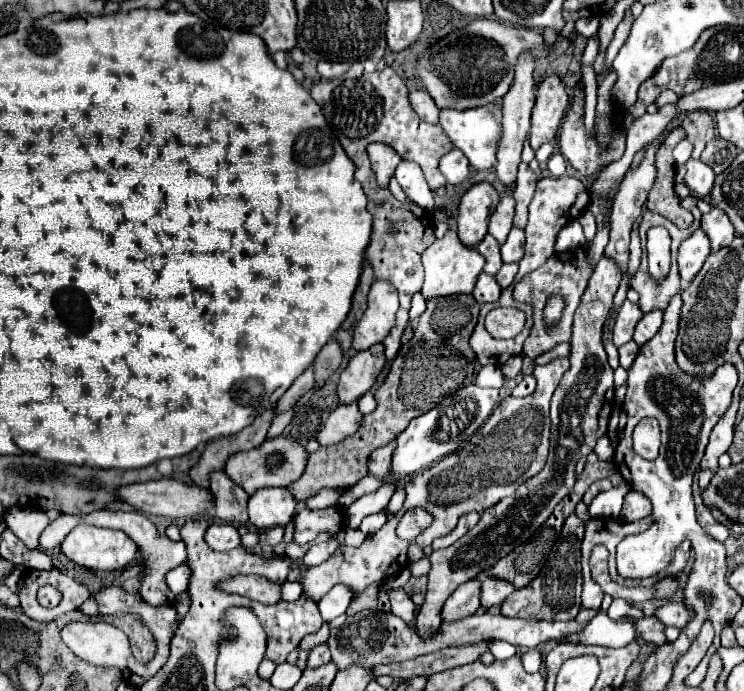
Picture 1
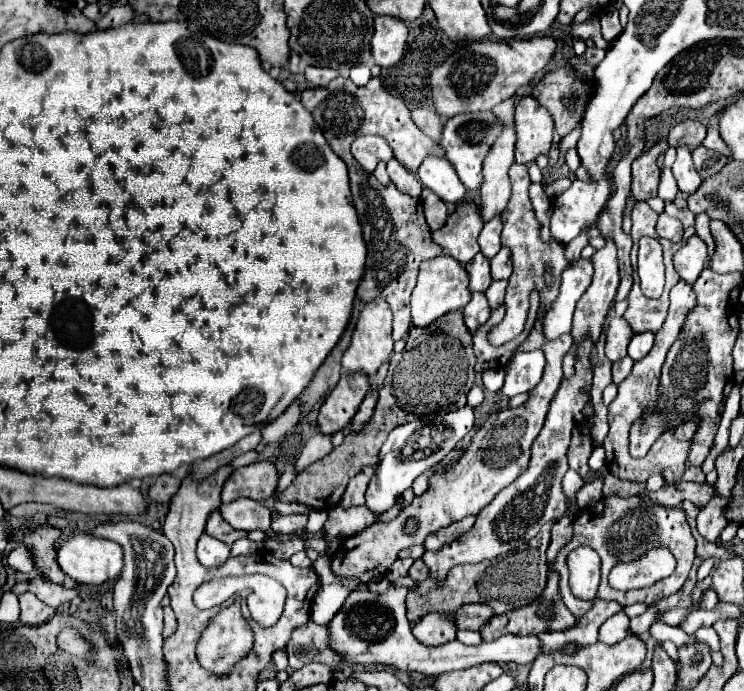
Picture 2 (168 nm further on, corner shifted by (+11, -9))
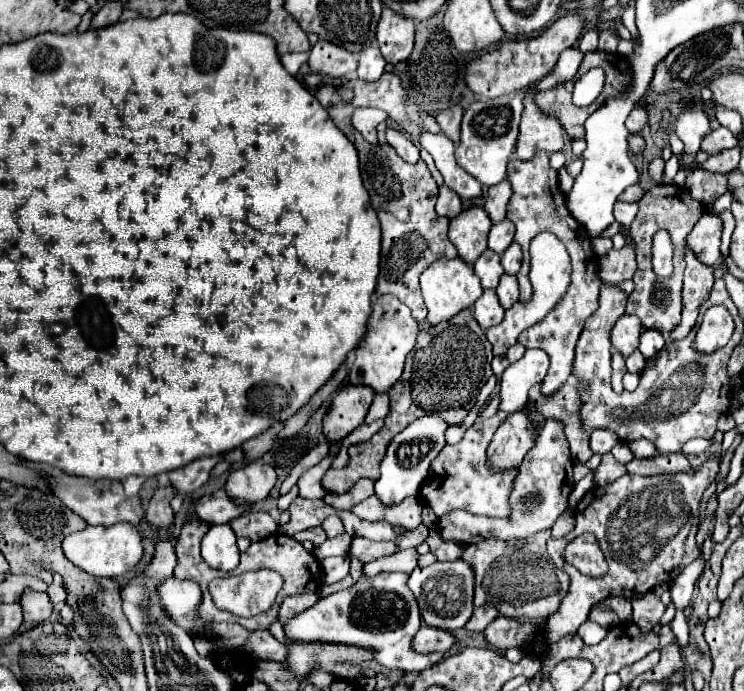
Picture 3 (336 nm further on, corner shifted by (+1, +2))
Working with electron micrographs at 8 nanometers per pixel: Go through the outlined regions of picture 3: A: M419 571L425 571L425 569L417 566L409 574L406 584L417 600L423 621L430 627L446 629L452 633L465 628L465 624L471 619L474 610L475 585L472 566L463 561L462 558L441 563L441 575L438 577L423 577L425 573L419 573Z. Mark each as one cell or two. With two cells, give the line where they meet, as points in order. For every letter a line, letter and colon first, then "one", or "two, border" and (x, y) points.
A: one

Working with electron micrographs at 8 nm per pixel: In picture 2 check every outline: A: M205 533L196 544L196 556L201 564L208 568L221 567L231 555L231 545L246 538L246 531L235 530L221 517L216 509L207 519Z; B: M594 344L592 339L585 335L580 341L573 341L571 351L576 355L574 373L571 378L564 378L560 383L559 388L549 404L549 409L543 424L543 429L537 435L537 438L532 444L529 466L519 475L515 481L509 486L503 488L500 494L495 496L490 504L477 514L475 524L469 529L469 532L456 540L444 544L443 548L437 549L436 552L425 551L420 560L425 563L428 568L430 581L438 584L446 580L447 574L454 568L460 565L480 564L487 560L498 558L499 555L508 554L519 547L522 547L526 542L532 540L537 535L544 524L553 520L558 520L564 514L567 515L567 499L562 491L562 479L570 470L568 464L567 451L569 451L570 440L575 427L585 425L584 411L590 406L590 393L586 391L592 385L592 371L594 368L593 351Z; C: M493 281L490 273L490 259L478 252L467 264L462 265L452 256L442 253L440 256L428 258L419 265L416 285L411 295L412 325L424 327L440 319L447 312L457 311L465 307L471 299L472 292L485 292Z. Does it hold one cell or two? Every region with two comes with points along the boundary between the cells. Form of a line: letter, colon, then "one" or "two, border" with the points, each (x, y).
A: two, border (205, 533), (213, 535), (229, 546)
B: one
C: two, border (464, 265), (469, 279), (468, 290), (471, 293)

